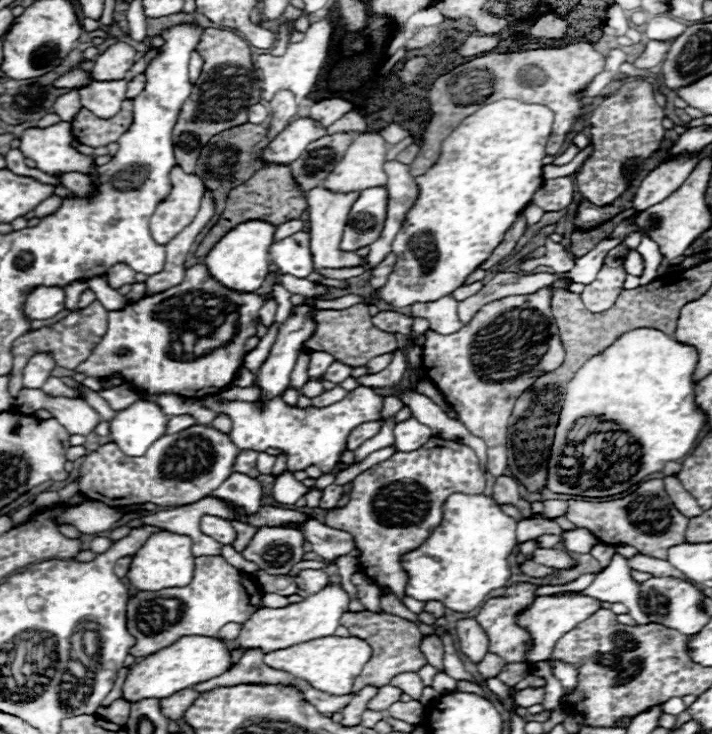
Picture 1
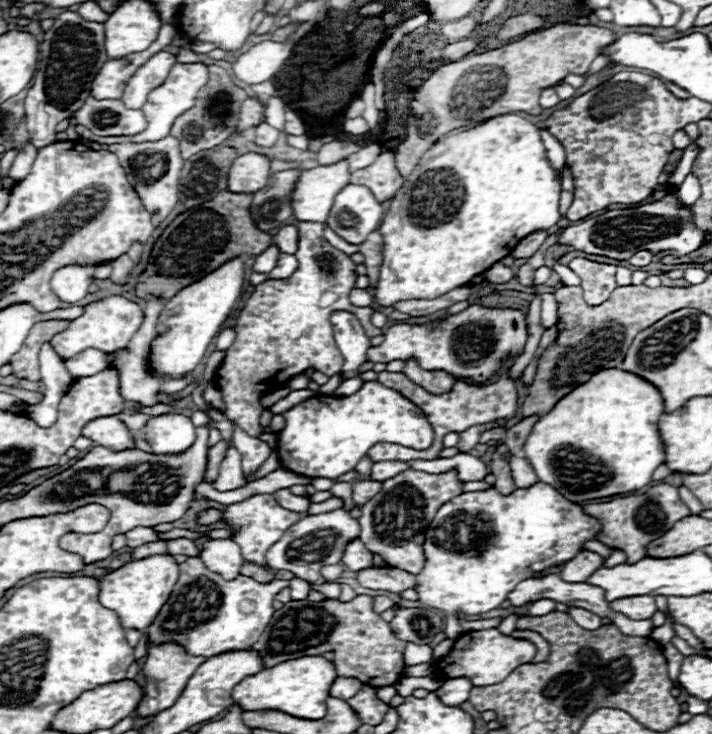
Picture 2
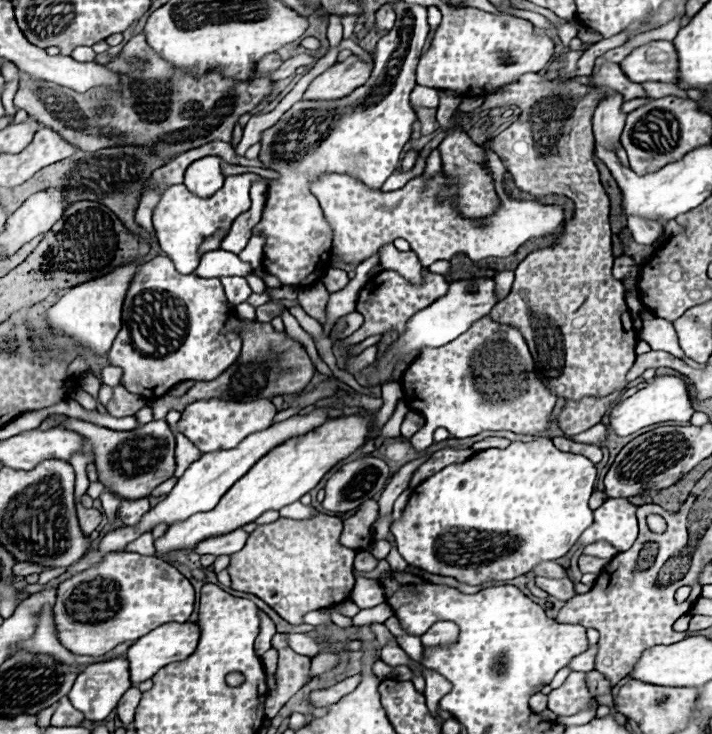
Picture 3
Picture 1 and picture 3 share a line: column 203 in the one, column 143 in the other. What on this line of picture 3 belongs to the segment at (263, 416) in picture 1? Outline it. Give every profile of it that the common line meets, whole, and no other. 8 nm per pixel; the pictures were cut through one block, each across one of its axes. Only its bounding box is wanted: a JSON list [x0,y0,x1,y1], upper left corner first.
[106,386,146,417]

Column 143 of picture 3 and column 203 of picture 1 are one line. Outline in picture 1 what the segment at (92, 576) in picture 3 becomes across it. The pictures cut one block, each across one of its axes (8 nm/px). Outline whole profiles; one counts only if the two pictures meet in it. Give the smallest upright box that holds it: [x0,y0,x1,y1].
[128,556,264,656]

